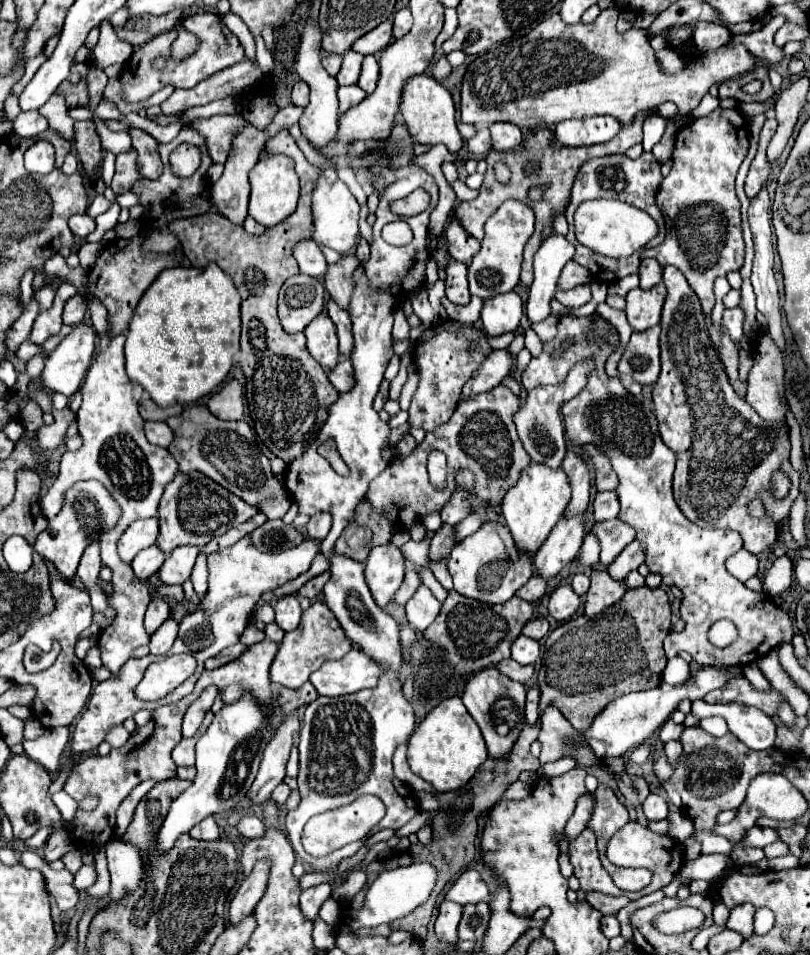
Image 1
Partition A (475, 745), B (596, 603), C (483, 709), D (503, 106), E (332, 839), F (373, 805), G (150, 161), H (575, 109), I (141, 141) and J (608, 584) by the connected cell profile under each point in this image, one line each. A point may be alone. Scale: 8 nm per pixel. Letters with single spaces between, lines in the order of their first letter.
A
B J
C
D H
E F
G I

